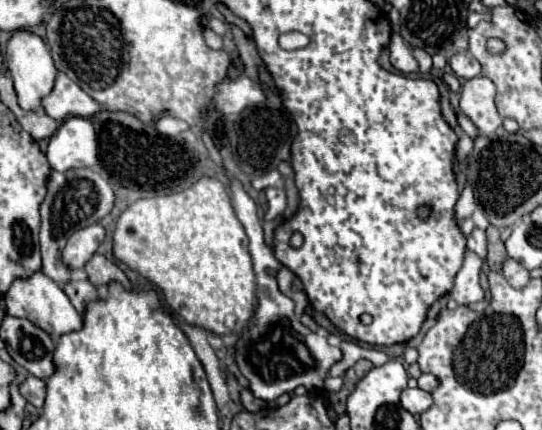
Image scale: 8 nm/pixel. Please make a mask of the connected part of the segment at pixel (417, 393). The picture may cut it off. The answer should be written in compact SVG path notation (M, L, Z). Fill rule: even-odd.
M406 388L400 398L402 406L412 414L422 414L432 404L432 394L420 388Z

